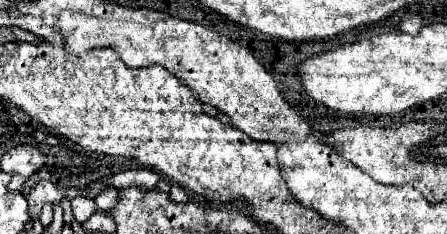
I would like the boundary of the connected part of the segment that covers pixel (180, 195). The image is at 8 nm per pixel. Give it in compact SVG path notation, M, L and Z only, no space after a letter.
M173 186L169 194L171 194L171 200L173 200L173 202L177 202L177 204L181 204L181 202L191 202L191 200L195 200L195 196L193 196L191 192L187 192L185 188L181 188L181 186Z

